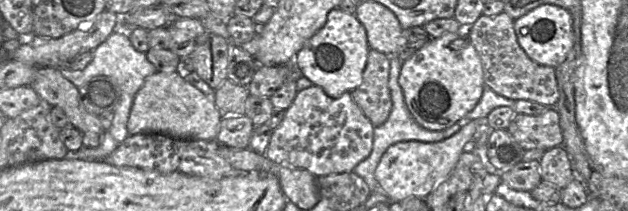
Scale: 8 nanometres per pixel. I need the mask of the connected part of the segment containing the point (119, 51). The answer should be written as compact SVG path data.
M124 23L119 30L113 32L93 51L93 58L84 70L71 70L69 67L63 67L59 70L63 77L77 88L86 84L93 77L101 75L110 77L116 81L120 89L120 101L113 111L114 118L108 131L119 144L129 136L127 122L136 93L141 89L146 78L158 71L147 59L145 53L139 52L133 47L129 38L129 28L124 26Z

